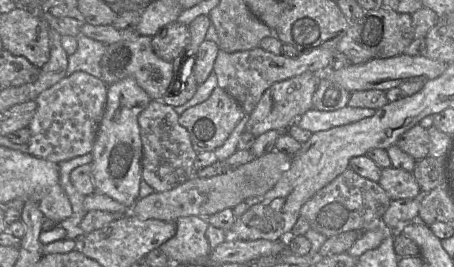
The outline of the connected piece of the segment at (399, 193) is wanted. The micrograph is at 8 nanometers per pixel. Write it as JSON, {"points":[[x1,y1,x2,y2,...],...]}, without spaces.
{"points":[[393,167,381,170,378,183,391,200,414,199,422,196,421,189,412,173]]}

